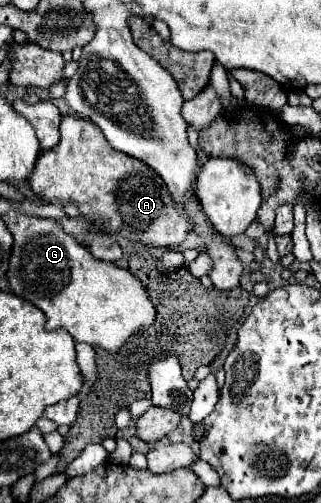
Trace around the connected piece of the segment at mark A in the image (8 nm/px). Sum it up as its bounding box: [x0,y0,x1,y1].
[29,115,189,247]

